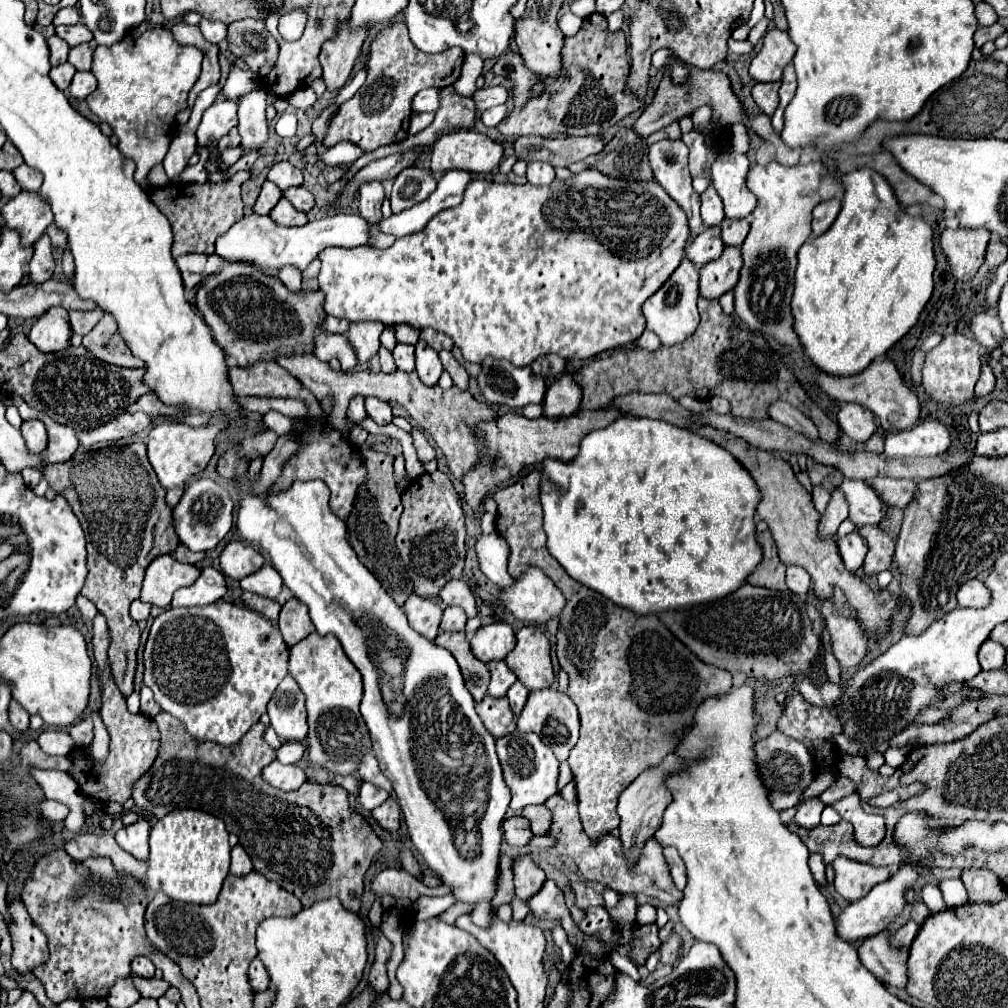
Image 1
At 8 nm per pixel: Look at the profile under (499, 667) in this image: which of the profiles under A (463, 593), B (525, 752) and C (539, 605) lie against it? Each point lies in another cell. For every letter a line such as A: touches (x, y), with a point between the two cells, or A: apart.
A: apart
B: apart
C: apart

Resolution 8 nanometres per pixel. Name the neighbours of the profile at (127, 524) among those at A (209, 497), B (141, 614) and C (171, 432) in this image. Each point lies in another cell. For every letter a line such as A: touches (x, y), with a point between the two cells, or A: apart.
A: touches (172, 527)
B: touches (129, 611)
C: touches (153, 468)

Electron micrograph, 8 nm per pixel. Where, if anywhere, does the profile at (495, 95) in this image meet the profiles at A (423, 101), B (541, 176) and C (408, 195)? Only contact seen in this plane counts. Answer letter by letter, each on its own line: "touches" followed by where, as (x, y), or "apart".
A: apart
B: apart
C: apart

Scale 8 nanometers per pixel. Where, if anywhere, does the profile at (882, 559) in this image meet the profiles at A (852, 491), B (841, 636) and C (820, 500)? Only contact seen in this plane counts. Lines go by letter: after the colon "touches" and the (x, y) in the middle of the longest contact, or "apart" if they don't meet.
A: touches (869, 525)
B: apart
C: apart

